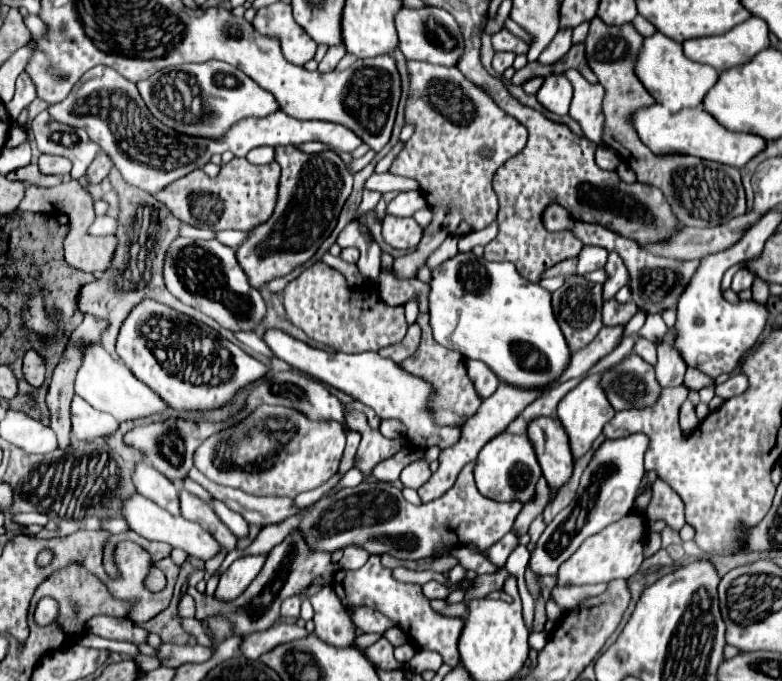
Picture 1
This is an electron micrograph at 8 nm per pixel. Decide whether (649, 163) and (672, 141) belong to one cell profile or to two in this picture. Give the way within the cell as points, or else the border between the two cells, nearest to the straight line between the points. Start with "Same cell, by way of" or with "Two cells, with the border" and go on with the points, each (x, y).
Two cells, with the border (634, 123), (634, 127), (643, 144), (646, 144), (655, 154), (679, 153), (707, 160)

